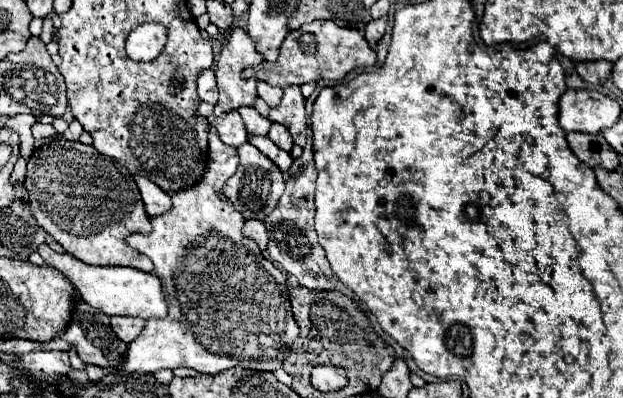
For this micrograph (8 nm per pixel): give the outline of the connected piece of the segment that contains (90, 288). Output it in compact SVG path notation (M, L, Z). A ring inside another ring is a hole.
M42 243L40 249L36 249L46 265L58 269L82 295L82 299L104 311L106 315L130 315L130 317L142 317L142 319L150 319L150 317L162 317L168 315L168 303L162 295L162 285L160 279L156 279L154 273L146 273L146 271L136 271L132 267L94 267L94 265L86 265L82 261L76 261L72 255L64 253L56 253L50 249L48 243Z

